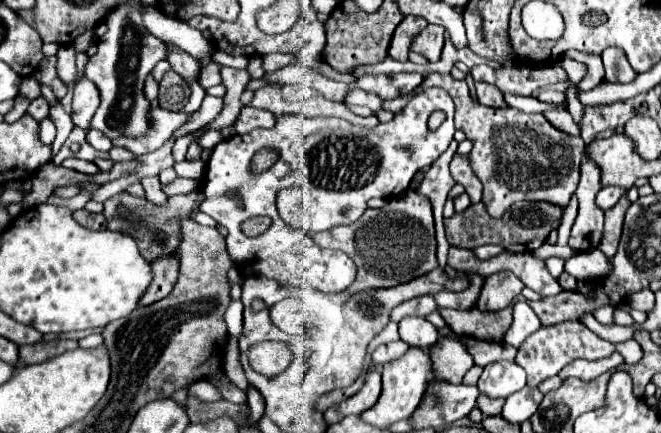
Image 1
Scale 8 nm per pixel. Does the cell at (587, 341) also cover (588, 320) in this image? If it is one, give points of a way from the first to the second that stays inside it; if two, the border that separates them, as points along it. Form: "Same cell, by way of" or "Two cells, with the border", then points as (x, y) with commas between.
Two cells, with the border (580, 320), (587, 328), (590, 328), (597, 334), (599, 338), (609, 341), (611, 344), (625, 343), (627, 340), (635, 338)

